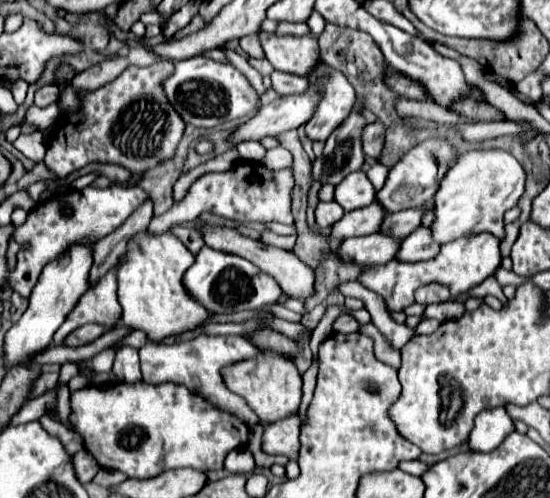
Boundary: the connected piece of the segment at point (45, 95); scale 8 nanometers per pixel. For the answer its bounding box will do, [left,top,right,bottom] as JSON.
[35,85,59,107]

